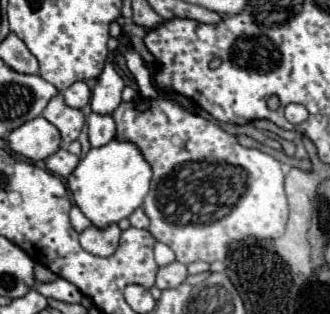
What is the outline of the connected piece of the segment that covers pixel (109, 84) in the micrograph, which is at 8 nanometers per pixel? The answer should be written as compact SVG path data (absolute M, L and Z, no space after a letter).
M109 56L105 70L101 72L101 76L97 78L97 84L93 88L93 96L91 96L91 104L89 104L91 110L101 116L113 114L113 110L121 104L123 88L125 88L123 78L115 72L113 56Z

